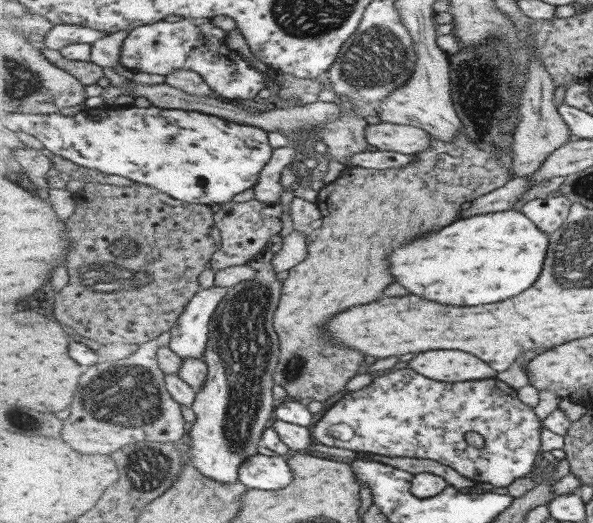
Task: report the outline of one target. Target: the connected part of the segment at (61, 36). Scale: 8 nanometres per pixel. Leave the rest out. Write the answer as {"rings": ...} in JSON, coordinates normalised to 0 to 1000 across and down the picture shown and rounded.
{"rings":[[[98,46],[91,55],[74,69],[74,76],[67,82],[69,92],[88,92],[103,96],[115,84],[125,82],[159,82],[182,71],[189,63],[165,57],[162,54],[128,48],[128,46]]]}

